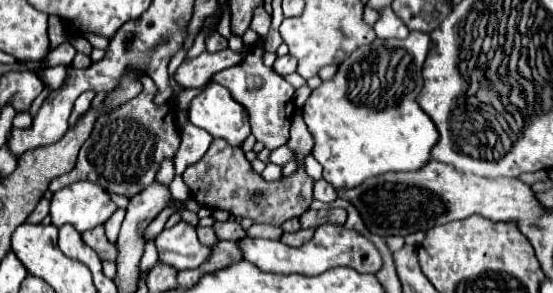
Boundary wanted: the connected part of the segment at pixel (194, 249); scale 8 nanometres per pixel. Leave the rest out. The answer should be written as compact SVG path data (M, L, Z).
M180 220L168 230L162 230L156 238L156 248L160 262L176 270L200 266L210 250L210 246L200 244L196 228L186 220Z

